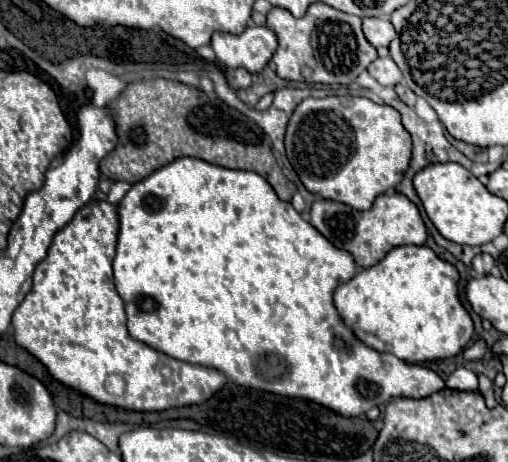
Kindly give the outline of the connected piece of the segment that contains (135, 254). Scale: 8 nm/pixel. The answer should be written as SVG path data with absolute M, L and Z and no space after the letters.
M178 158L170 162L168 166L156 170L148 178L132 184L124 200L118 204L118 214L120 214L120 232L118 232L118 246L116 246L116 256L114 256L114 284L118 294L122 296L126 304L126 314L128 314L128 332L132 338L148 344L150 348L164 352L176 360L190 362L190 364L202 364L208 368L220 370L224 376L228 376L234 384L244 386L244 388L256 388L280 396L290 396L290 398L300 398L308 402L316 402L324 408L334 410L340 416L360 416L366 414L374 406L386 404L390 398L426 398L434 392L440 392L446 384L440 378L438 372L420 366L420 364L408 364L394 354L388 352L378 352L364 342L350 340L352 328L348 328L340 314L336 312L336 306L332 302L332 294L338 284L348 282L356 272L358 264L350 252L342 248L334 248L330 240L326 240L310 222L306 222L290 202L284 202L276 196L274 188L270 188L268 180L262 178L256 172L246 172L246 170L230 170L222 168L198 158Z

